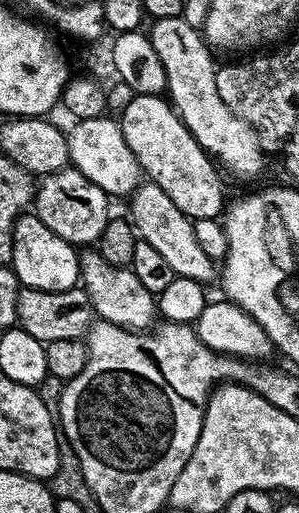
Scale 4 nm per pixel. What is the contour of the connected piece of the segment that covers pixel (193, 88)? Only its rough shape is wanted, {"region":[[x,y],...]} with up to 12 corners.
{"region":[[159,18],[149,38],[182,123],[226,174],[266,160],[215,87],[202,30]]}

